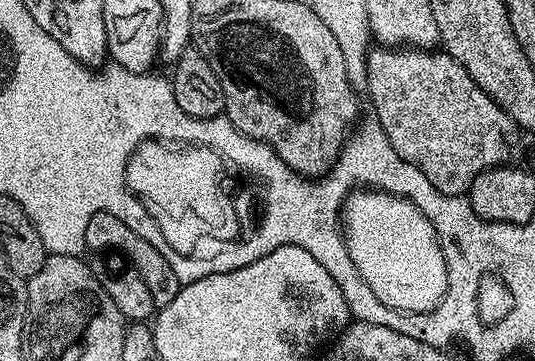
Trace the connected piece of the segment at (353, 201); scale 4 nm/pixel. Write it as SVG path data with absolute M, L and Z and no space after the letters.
M370 187L364 189L362 193L350 192L343 206L345 213L343 232L351 261L363 275L364 282L372 294L387 307L392 307L401 313L433 313L445 298L449 276L441 241L438 239L437 229L429 222L429 214L407 197L382 193L381 190Z

